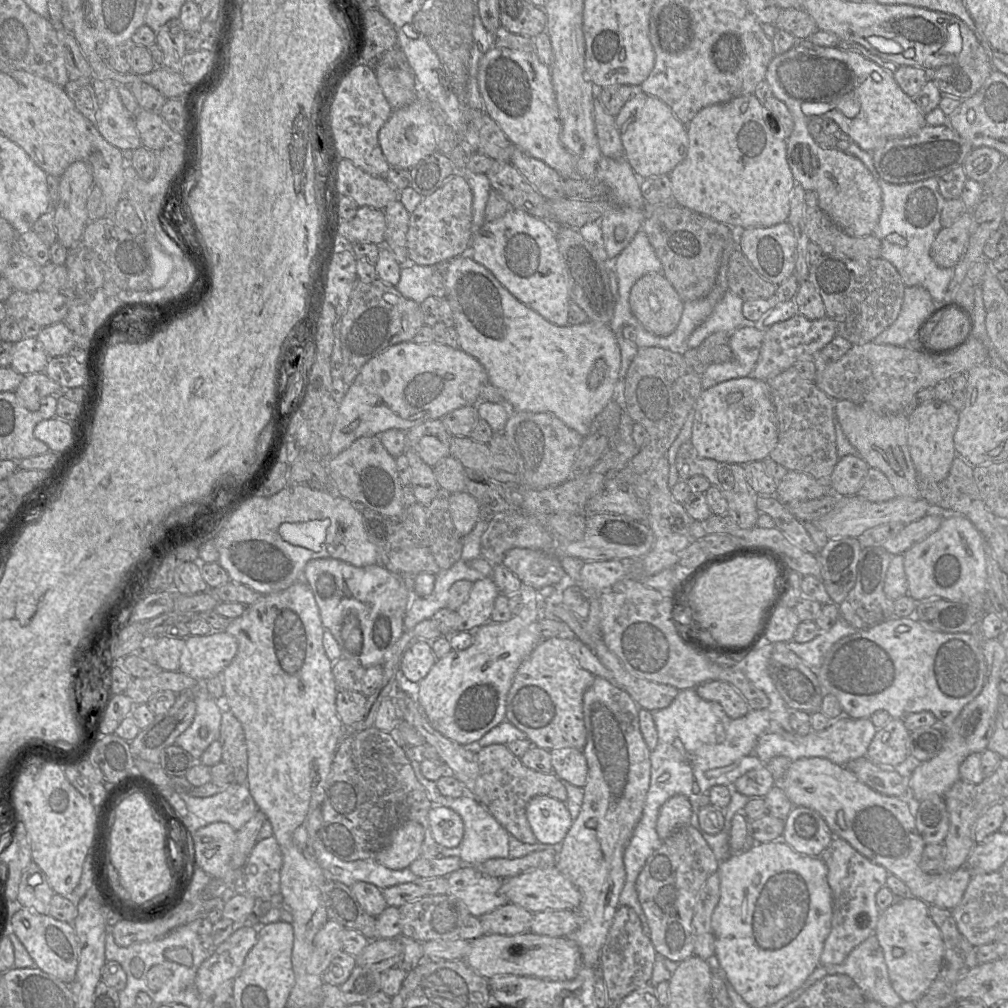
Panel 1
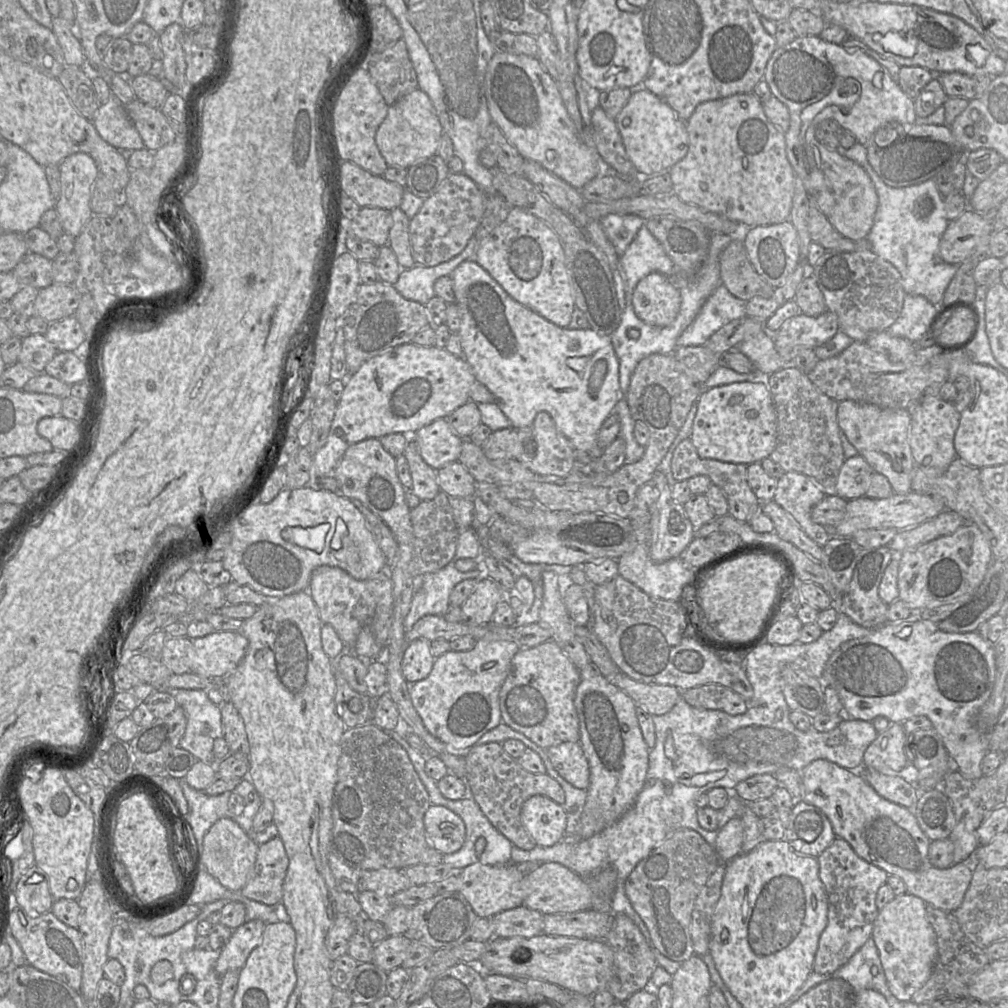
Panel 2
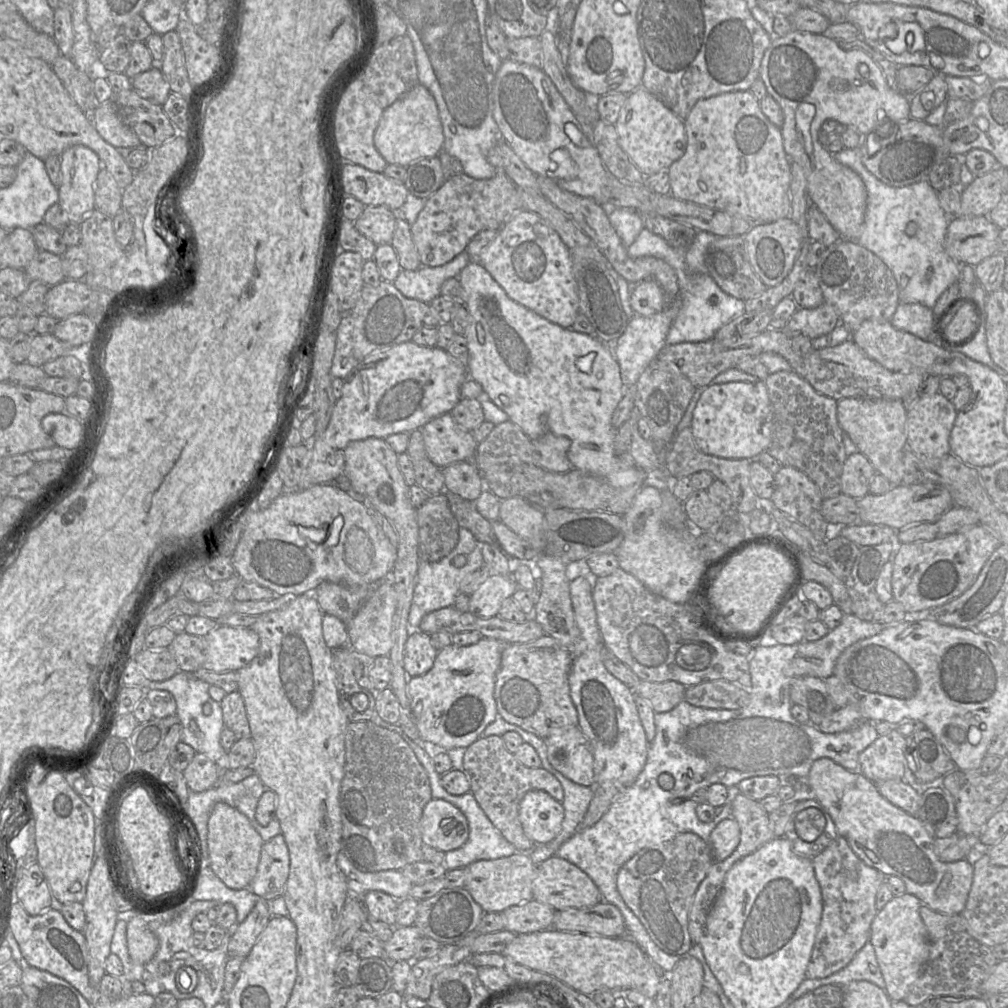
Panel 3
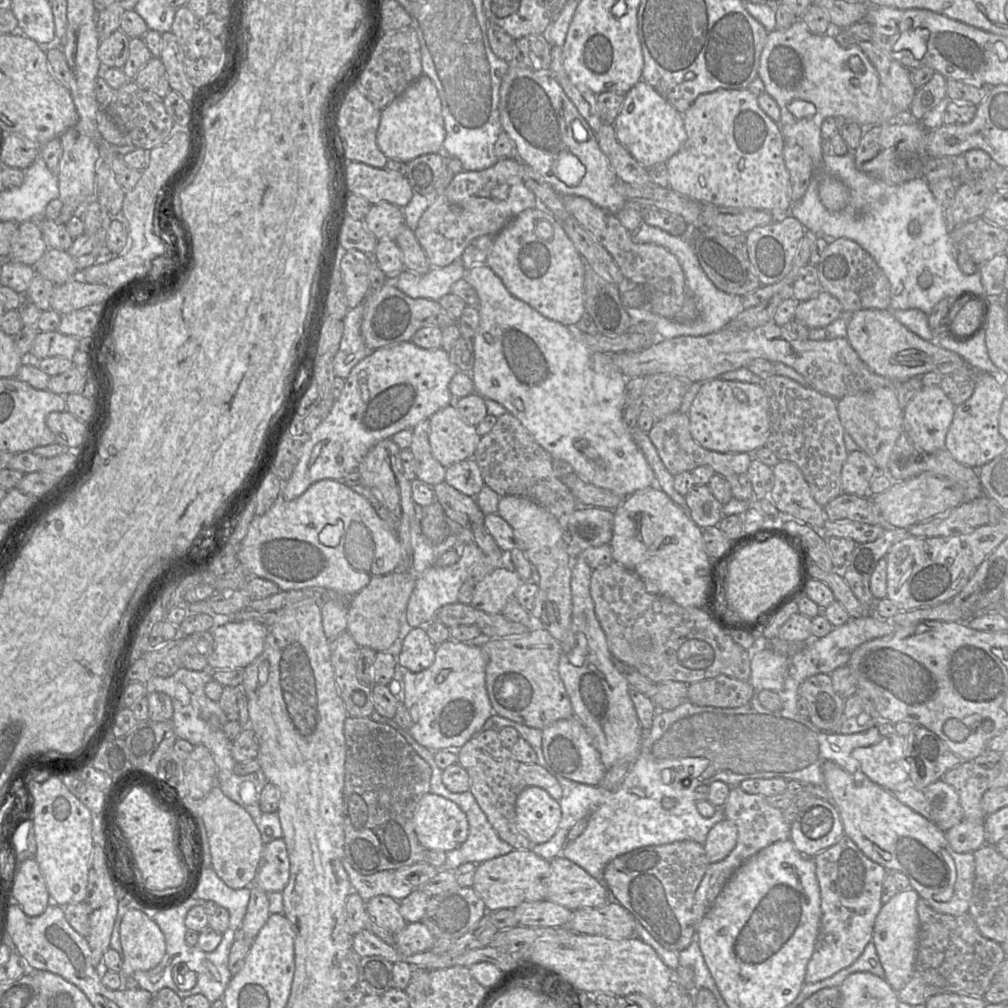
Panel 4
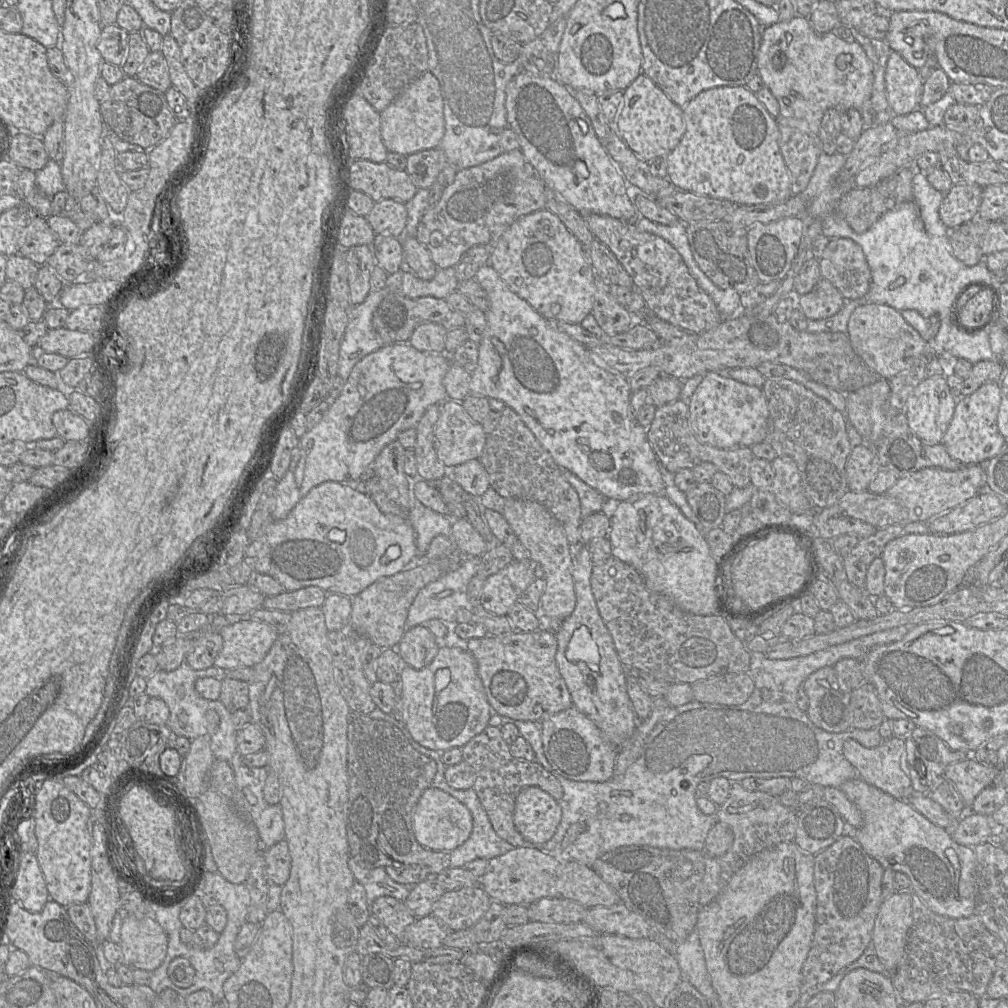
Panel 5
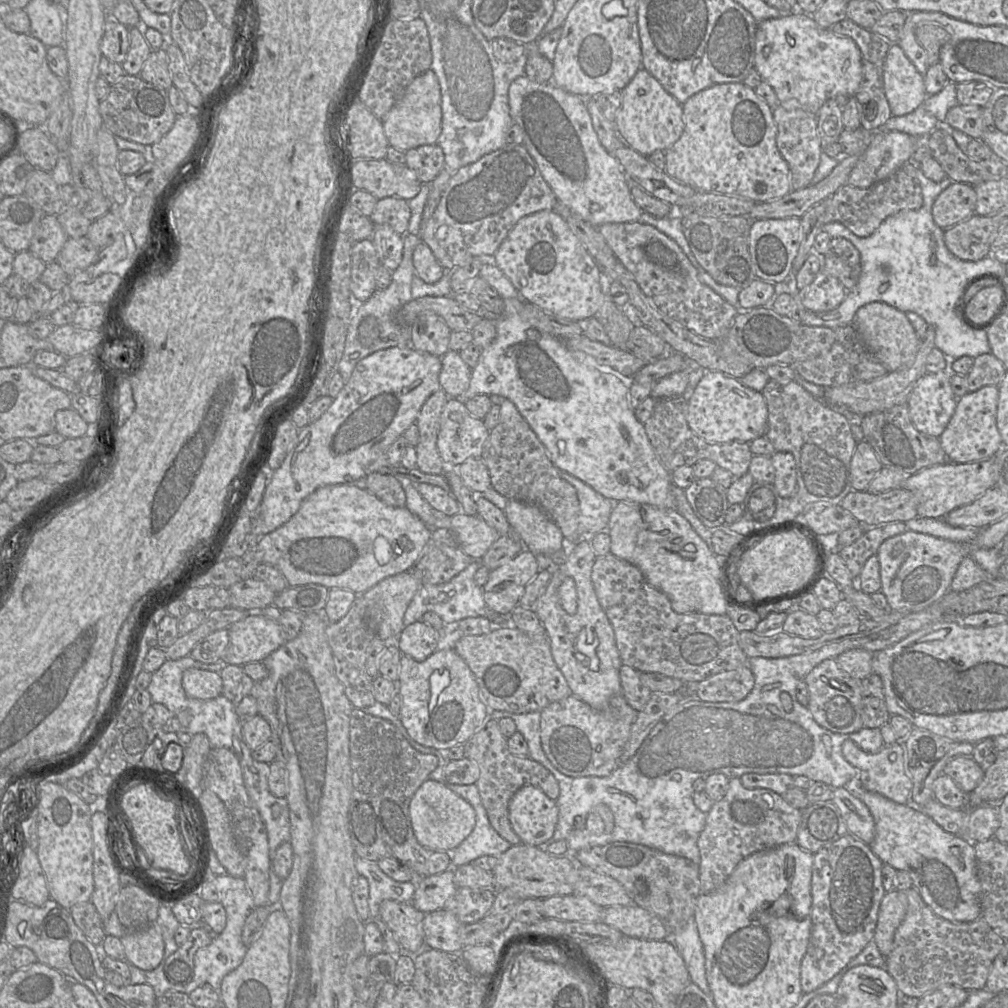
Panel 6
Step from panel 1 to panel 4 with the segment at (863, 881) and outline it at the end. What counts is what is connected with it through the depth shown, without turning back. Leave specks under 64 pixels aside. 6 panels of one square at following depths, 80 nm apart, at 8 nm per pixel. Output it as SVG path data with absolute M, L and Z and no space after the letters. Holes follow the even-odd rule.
M845 834L837 843L813 857L821 893L821 921L805 983L827 979L852 965L872 941L876 917L882 907L882 884L888 871L873 862Z

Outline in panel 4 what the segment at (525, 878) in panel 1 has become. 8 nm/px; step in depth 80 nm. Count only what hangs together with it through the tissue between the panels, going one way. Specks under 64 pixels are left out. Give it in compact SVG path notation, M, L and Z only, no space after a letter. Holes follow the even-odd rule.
M559 855L550 860L546 899L574 911L605 905L609 891L581 866Z

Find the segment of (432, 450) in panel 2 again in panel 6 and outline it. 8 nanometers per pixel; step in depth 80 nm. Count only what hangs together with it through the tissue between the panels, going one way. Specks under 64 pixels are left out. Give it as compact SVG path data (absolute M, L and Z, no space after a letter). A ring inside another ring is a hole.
M448 397L440 414L437 435L436 446L440 458L450 468L457 468L468 459L481 458L489 433L490 430L485 426L483 419L473 417L466 409L462 398Z

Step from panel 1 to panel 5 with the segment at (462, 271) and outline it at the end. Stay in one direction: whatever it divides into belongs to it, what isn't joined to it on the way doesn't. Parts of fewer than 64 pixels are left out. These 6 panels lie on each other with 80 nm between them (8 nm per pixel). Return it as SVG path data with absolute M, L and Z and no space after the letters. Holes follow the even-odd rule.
M485 264L480 267L475 274L475 279L487 293L489 307L486 310L487 327L485 334L478 344L478 364L471 373L469 385L470 394L482 395L486 398L495 398L512 408L521 417L540 444L550 453L560 468L569 470L584 483L597 490L608 502L610 502L610 505L647 494L664 494L664 482L659 470L659 460L647 438L646 428L638 422L630 406L632 393L629 379L623 377L616 370L606 371L594 364L590 356L591 352L586 346L561 331L557 327L556 322L543 317L534 310L527 301L515 294L490 264Z

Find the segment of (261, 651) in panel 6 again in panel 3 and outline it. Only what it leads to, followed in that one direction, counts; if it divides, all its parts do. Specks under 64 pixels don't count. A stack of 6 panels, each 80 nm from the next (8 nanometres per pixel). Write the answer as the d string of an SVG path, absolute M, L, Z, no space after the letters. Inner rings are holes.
M218 625L205 636L206 656L202 668L222 673L238 671L257 655L260 641L250 627Z

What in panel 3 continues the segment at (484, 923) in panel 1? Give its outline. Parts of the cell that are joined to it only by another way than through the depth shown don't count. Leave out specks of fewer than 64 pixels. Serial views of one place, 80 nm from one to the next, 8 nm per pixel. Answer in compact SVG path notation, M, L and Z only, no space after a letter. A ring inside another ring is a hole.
M534 899L511 906L502 913L506 930L526 934L551 928L555 909Z

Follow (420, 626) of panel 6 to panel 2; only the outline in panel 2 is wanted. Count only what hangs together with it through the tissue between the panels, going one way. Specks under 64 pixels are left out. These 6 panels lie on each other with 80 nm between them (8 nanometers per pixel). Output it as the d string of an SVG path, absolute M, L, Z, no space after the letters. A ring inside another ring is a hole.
M416 639L406 645L402 659L402 673L409 684L413 684L428 676L435 658L430 651L430 642Z

